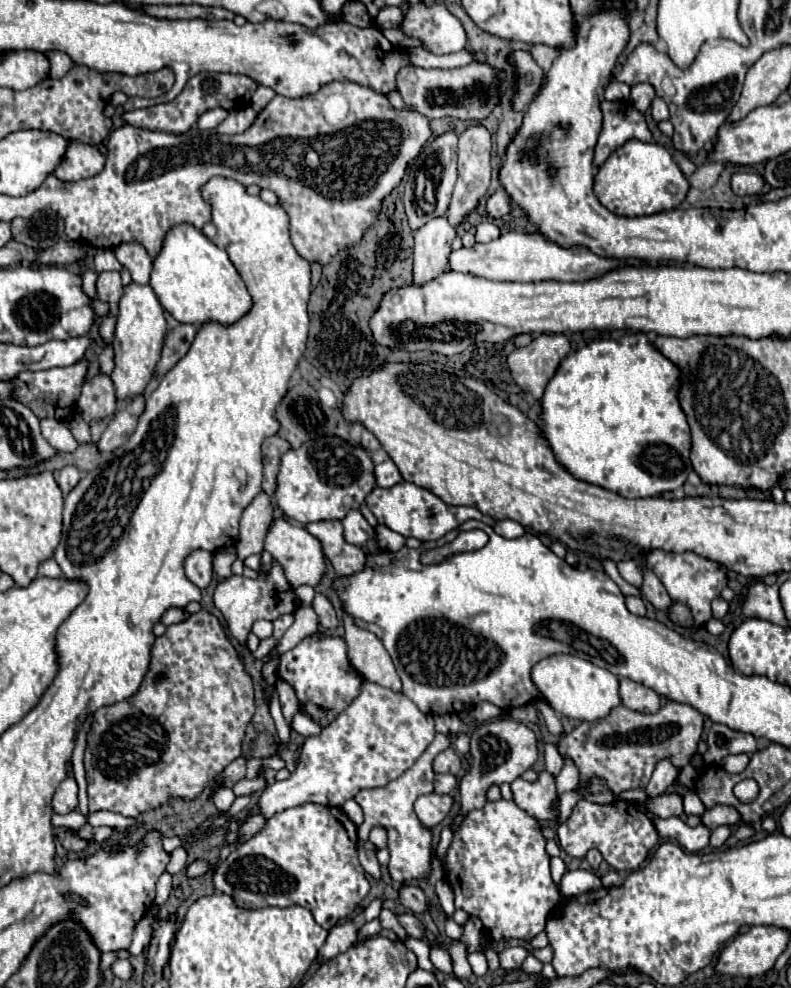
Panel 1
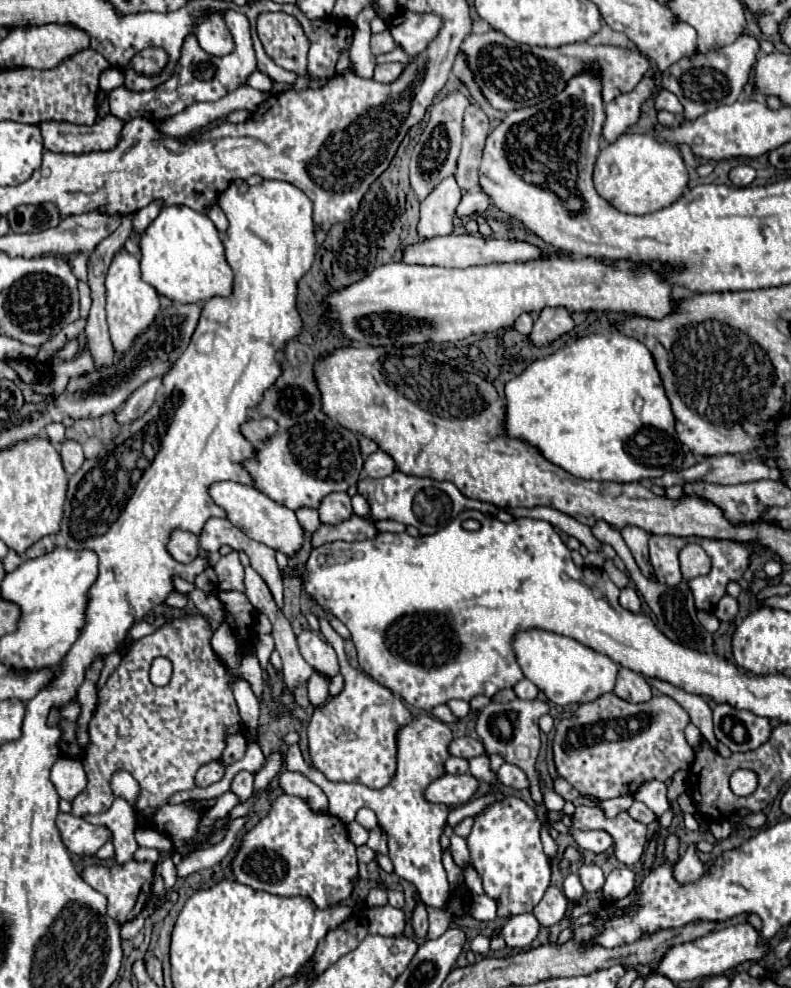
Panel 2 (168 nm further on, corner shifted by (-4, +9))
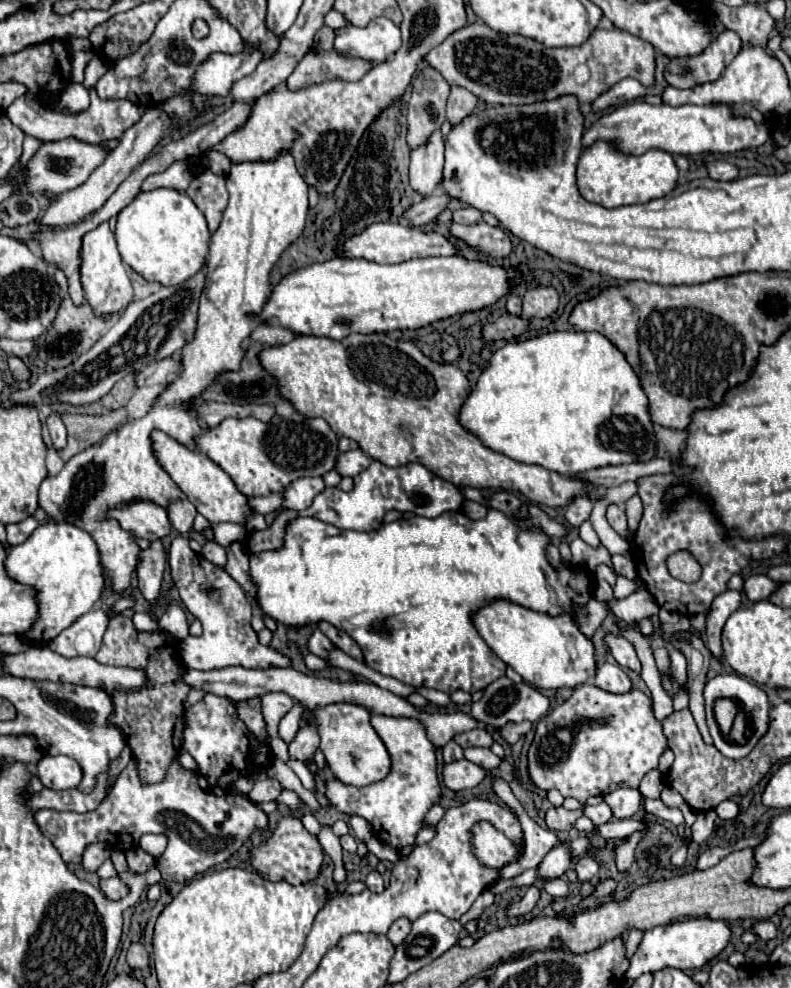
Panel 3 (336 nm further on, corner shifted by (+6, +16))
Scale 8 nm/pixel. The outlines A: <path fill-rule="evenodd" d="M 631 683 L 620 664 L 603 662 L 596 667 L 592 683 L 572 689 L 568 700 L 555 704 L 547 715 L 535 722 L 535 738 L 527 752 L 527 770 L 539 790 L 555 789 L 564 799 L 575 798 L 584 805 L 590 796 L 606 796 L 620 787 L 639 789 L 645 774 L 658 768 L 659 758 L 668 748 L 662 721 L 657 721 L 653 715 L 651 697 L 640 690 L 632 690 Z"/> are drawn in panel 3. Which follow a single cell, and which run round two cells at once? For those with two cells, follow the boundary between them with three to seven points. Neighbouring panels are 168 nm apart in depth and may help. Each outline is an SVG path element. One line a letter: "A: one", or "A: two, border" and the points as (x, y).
A: two, border (591, 683), (613, 693), (625, 693), (631, 690)

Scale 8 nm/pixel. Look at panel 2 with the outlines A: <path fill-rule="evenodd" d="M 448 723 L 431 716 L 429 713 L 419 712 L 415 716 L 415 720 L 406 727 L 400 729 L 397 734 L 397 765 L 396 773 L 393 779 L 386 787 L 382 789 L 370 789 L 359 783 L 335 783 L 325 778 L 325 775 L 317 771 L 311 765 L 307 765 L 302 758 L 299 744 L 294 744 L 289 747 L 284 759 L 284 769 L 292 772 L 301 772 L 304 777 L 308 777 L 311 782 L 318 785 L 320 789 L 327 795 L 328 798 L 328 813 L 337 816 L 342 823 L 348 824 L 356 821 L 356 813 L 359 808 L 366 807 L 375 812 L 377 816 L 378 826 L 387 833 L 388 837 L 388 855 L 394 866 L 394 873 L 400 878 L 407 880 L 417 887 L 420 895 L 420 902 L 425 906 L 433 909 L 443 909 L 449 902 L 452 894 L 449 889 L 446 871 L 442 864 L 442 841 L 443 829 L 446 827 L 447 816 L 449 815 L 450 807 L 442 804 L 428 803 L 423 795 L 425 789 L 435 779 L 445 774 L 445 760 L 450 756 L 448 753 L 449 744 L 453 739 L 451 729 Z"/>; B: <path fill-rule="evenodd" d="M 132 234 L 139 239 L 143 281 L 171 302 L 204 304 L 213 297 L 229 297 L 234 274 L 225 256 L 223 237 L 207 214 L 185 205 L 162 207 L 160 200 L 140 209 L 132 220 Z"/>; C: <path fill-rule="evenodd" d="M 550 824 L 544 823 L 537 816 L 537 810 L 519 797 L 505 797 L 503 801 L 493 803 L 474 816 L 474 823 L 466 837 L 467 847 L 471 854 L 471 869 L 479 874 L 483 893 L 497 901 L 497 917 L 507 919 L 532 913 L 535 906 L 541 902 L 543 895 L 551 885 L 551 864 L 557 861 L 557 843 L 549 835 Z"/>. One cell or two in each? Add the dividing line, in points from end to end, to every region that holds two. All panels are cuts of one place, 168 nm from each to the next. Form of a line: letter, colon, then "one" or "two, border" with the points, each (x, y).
A: one
B: two, border (162, 207), (145, 228), (139, 239)
C: two, border (544, 823), (540, 830), (540, 840), (543, 851), (551, 861)

